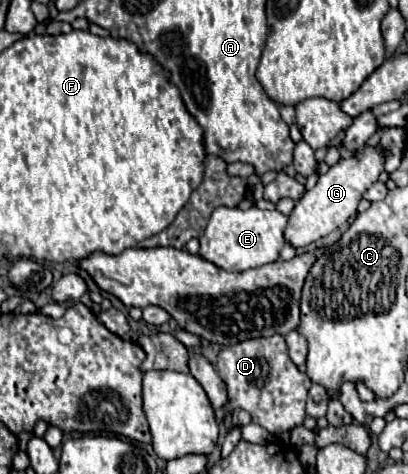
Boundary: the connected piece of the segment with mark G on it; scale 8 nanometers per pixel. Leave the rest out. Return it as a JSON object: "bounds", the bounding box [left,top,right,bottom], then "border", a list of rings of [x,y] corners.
{"bounds":[285,145,389,247],"border":[[[369,145],[365,147],[365,151],[357,151],[355,155],[341,157],[333,167],[329,167],[325,175],[317,179],[315,187],[297,201],[295,209],[289,215],[285,239],[293,247],[305,247],[337,229],[346,231],[348,222],[353,221],[352,219],[357,216],[357,205],[363,193],[379,179],[387,155],[389,155],[387,149]]]}

